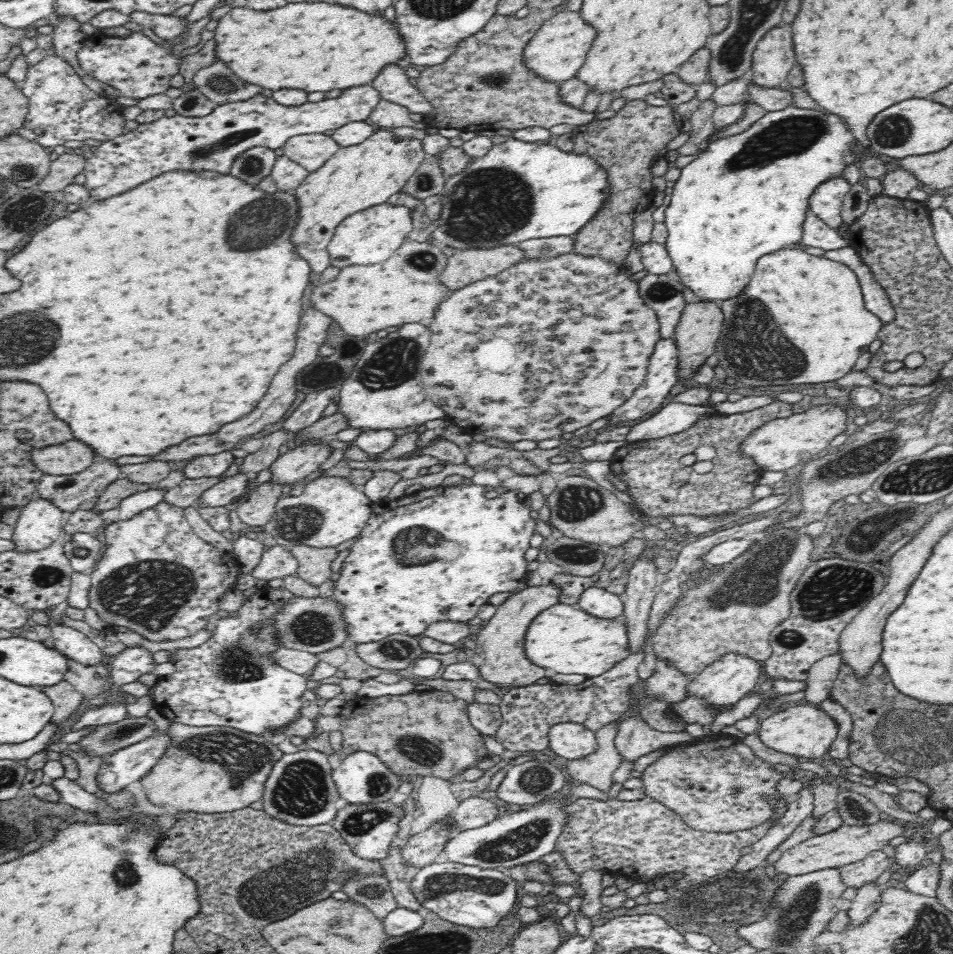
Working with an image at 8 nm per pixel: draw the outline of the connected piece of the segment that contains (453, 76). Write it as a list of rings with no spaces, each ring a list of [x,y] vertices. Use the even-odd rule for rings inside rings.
[[[539,11],[528,13],[524,18],[514,15],[502,16],[496,13],[476,35],[460,42],[453,55],[446,62],[428,67],[420,72],[417,87],[433,106],[433,111],[424,115],[426,127],[448,128],[457,127],[462,132],[478,132],[479,130],[522,130],[532,126],[549,129],[556,124],[572,124],[579,128],[595,120],[594,113],[582,111],[569,105],[566,97],[560,102],[560,82],[548,82],[536,76],[526,68],[523,52],[528,42],[535,36],[537,30],[544,24],[544,18]]]

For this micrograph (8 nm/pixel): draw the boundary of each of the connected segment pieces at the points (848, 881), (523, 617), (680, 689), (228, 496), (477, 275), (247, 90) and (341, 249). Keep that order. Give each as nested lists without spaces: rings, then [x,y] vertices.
[[[875,850],[863,860],[841,866],[839,870],[846,887],[860,889],[865,884],[874,883],[893,863],[893,857],[889,857],[884,851]]]
[[[551,582],[549,585],[526,586],[521,591],[512,592],[504,603],[498,605],[495,614],[474,633],[475,656],[470,659],[481,672],[481,679],[497,684],[498,691],[533,685],[536,680],[547,675],[548,670],[535,667],[525,656],[525,634],[532,620],[543,610],[558,604],[561,590]]]
[[[656,658],[656,672],[646,680],[640,680],[642,696],[655,696],[665,699],[670,705],[679,700],[687,699],[687,684],[692,676],[680,673],[665,658]]]
[[[235,474],[217,482],[212,488],[204,491],[197,500],[197,508],[204,506],[226,506],[245,494],[245,486],[252,474]]]
[[[516,244],[496,248],[468,248],[448,257],[446,268],[439,274],[439,281],[449,288],[449,294],[484,277],[504,272],[525,258]]]
[[[221,60],[197,70],[193,76],[193,85],[217,105],[248,100],[262,92],[260,86],[240,80]]]
[[[384,202],[347,216],[335,228],[327,245],[331,266],[346,268],[354,264],[376,264],[388,260],[402,246],[412,230],[410,213],[411,210],[403,205]]]

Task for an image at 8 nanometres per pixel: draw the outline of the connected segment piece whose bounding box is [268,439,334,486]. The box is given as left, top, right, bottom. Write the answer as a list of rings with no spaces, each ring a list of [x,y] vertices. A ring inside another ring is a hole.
[[[327,439],[309,441],[308,444],[299,444],[292,450],[282,454],[269,466],[272,484],[300,484],[300,480],[310,477],[310,474],[320,468],[334,451],[327,444]]]

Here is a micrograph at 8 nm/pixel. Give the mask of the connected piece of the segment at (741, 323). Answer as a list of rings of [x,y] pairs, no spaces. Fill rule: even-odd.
[[[789,247],[761,256],[746,290],[718,303],[724,324],[715,355],[728,376],[736,379],[737,385],[786,386],[837,381],[853,370],[858,358],[878,339],[883,326],[878,316],[866,310],[855,272],[841,262]],[[769,316],[782,332],[782,336],[772,336],[770,344],[764,336],[764,331],[769,330]]]

